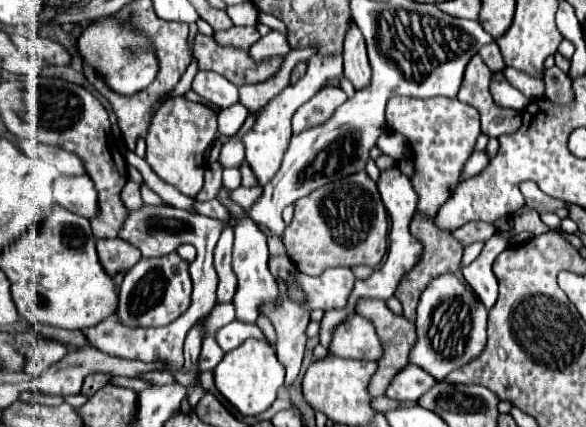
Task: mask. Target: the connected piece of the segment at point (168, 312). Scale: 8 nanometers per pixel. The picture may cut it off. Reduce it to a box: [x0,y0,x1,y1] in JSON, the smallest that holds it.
[117,252,193,328]

